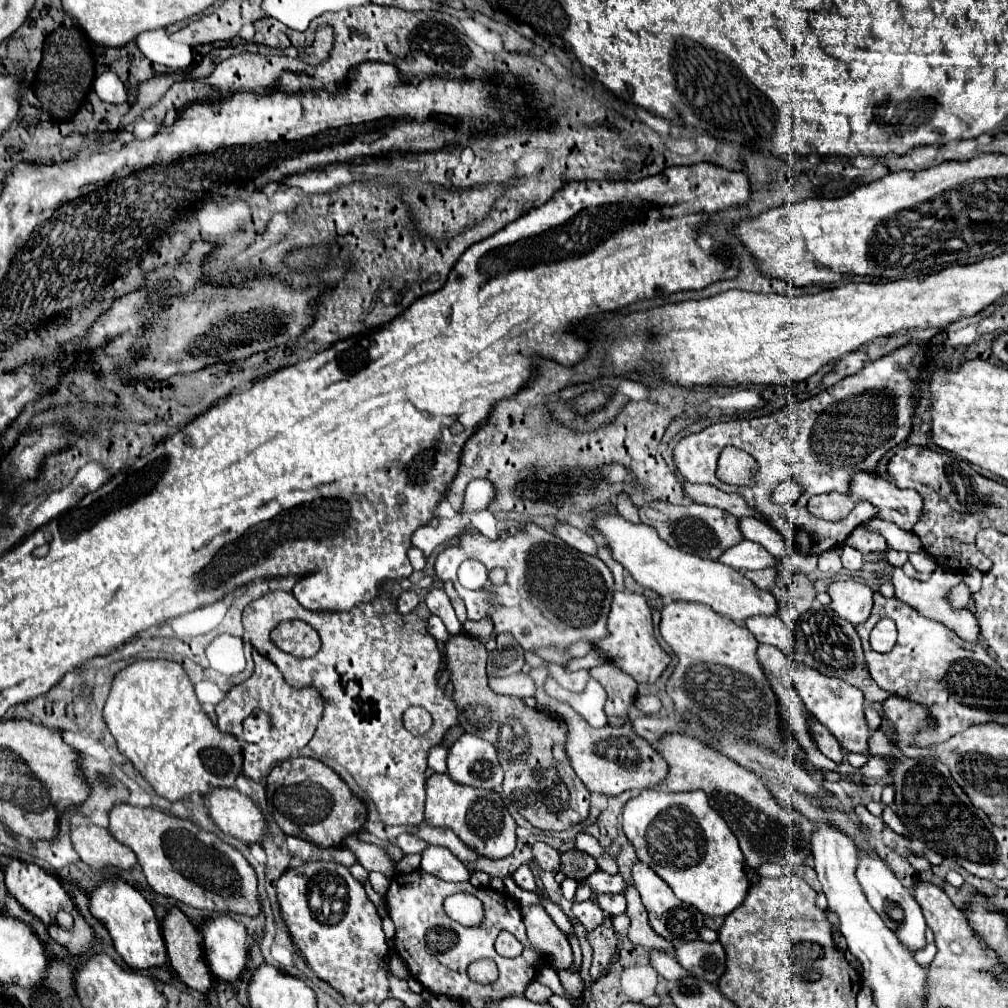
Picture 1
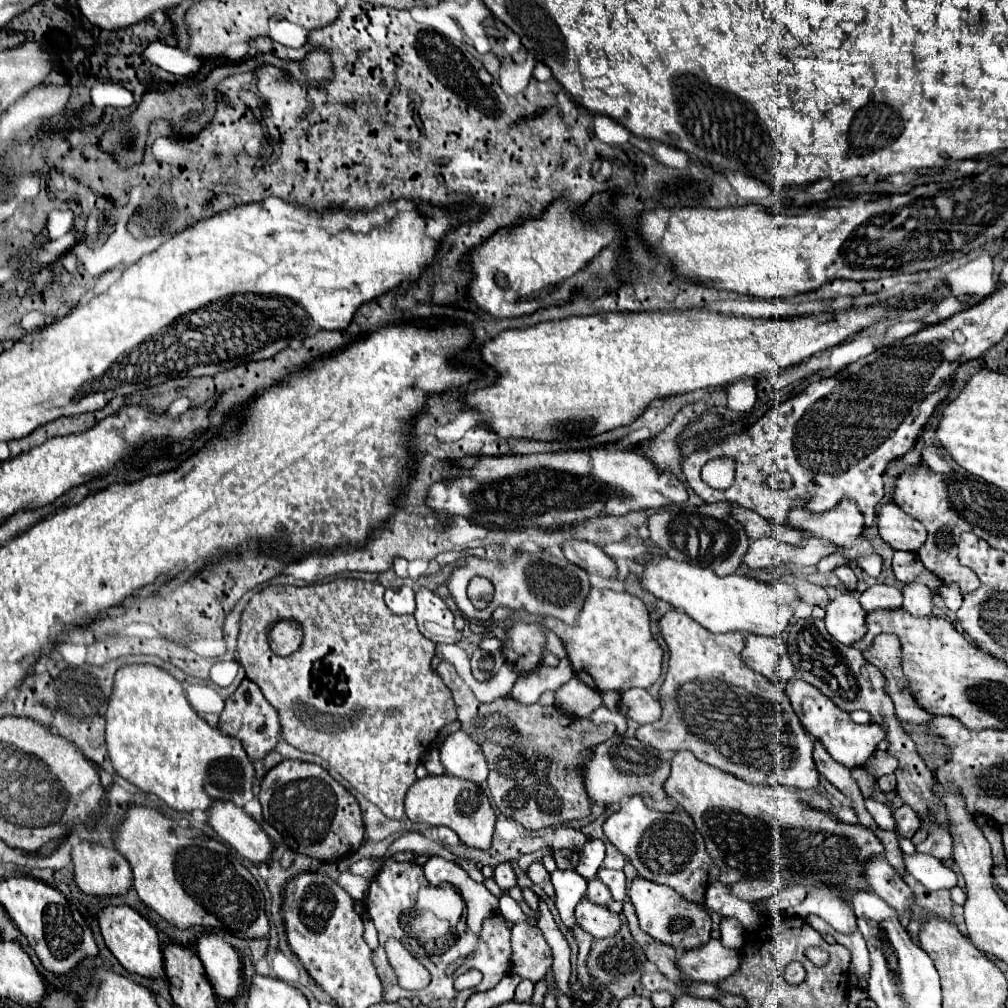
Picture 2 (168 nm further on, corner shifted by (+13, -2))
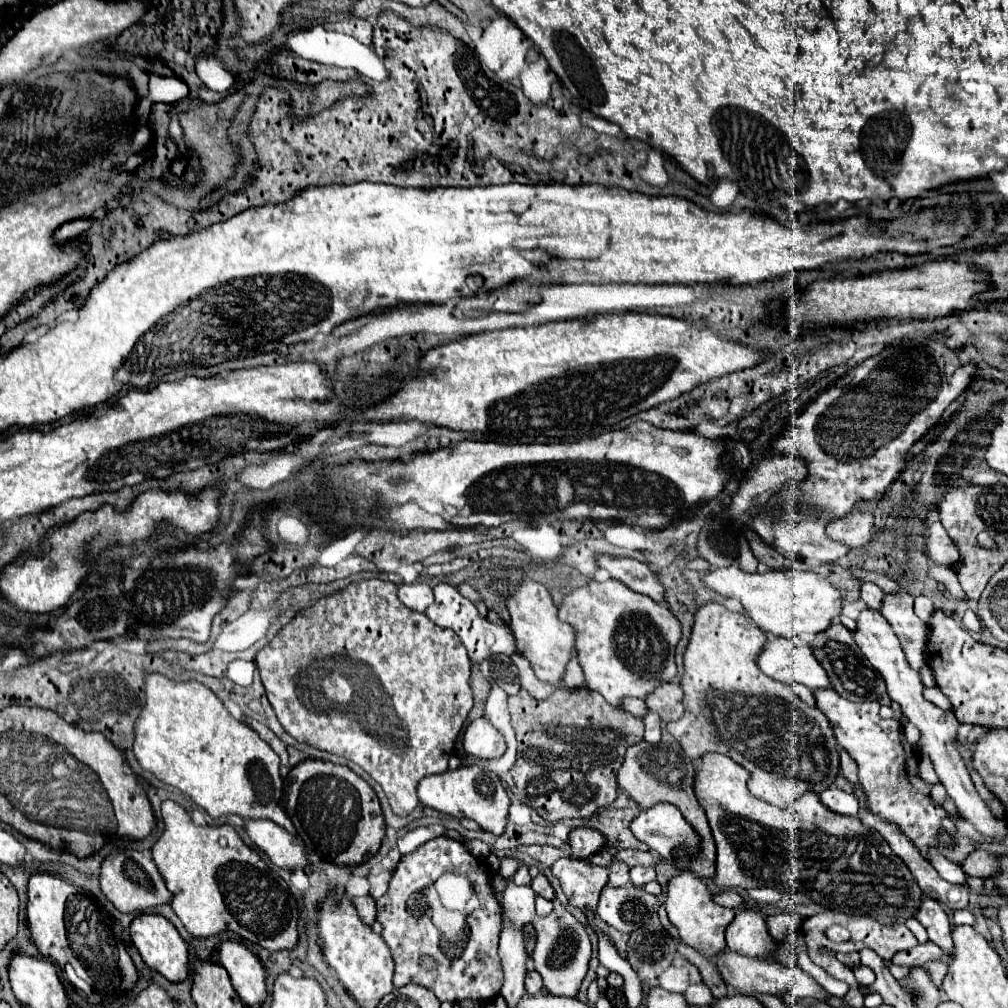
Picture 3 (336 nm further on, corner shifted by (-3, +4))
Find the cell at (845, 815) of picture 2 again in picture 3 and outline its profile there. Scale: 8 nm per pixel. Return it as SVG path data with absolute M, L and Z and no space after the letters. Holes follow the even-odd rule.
M826 789L820 793L820 801L826 809L838 813L838 815L858 815L858 799L852 793L846 793L842 789Z

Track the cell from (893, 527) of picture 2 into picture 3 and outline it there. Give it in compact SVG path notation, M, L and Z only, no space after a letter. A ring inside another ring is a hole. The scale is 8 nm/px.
M928 521L928 537L924 539L926 557L944 567L956 567L960 563L960 551L948 537L940 521Z

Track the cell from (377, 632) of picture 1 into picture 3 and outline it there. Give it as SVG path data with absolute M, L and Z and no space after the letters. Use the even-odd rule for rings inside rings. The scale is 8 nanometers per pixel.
M364 579L364 581L348 585L344 591L338 591L336 595L318 599L310 609L304 609L288 625L284 625L278 631L278 635L264 649L258 651L256 665L258 665L258 671L260 671L262 683L266 687L266 697L270 701L270 705L274 707L276 717L282 723L282 727L300 743L312 745L312 747L316 747L320 751L328 751L328 753L346 757L348 761L360 765L384 789L392 811L396 815L406 817L420 803L418 795L416 795L418 781L422 777L426 777L426 775L448 771L448 759L452 755L454 741L456 741L458 733L462 731L462 725L466 721L468 711L472 709L472 689L470 689L470 659L468 659L466 649L460 643L458 635L454 635L448 629L436 627L426 615L412 615L412 611L408 611L398 601L396 591L398 591L398 587L394 583L390 583L390 581Z

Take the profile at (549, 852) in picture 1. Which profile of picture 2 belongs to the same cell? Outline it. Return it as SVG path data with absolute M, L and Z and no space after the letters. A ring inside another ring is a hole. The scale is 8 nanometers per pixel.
M534 861L534 863L528 867L526 873L528 873L528 877L532 879L532 883L540 885L540 887L544 889L544 893L546 893L550 899L554 899L554 887L552 887L552 883L550 883L550 873L544 869L542 861Z

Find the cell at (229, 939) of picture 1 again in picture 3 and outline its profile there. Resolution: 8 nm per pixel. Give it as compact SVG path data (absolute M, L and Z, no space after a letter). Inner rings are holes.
M224 941L220 945L220 965L228 971L230 981L248 1007L260 1005L266 995L266 971L260 959L238 941Z

